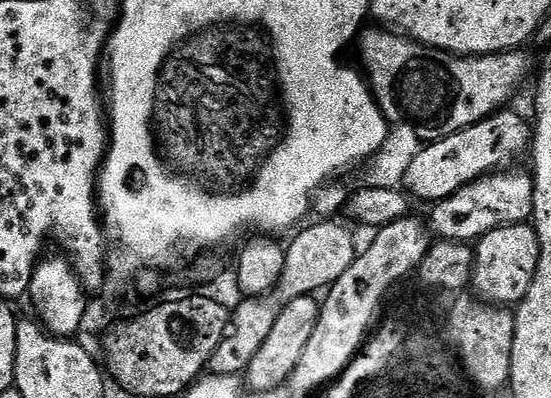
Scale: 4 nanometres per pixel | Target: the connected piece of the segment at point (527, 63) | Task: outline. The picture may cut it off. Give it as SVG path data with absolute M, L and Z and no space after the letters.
M370 28L364 29L362 33L358 35L357 47L359 46L359 58L363 61L361 65L362 73L367 79L367 84L371 88L371 93L374 94L376 102L379 104L379 110L386 116L388 123L392 127L395 126L408 126L417 137L420 138L420 143L426 144L429 142L440 142L445 136L453 136L453 132L461 132L465 128L469 128L473 124L477 124L481 120L485 120L490 114L496 114L501 109L504 109L508 105L507 102L515 94L515 89L526 80L527 77L532 77L533 66L531 70L531 58L527 54L522 54L522 49L512 49L506 53L498 54L483 54L479 57L468 57L465 54L452 54L447 53L444 50L435 49L431 46L423 45L420 42L415 41L414 38L408 38L399 32L392 32L387 28L375 28L379 30L370 30Z

